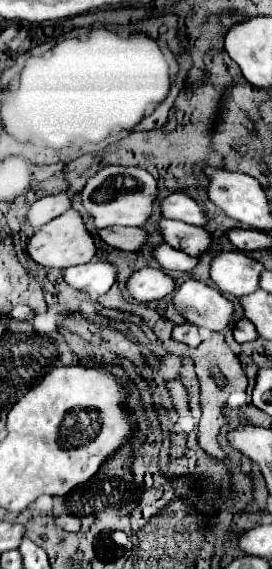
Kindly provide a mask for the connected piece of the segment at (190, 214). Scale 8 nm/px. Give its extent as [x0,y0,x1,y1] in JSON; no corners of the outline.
[162,194,206,226]

